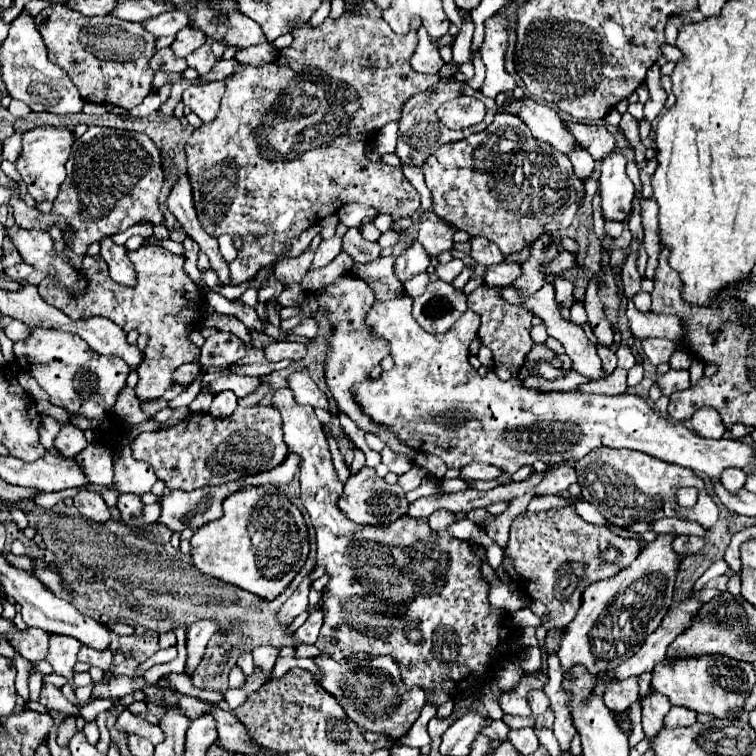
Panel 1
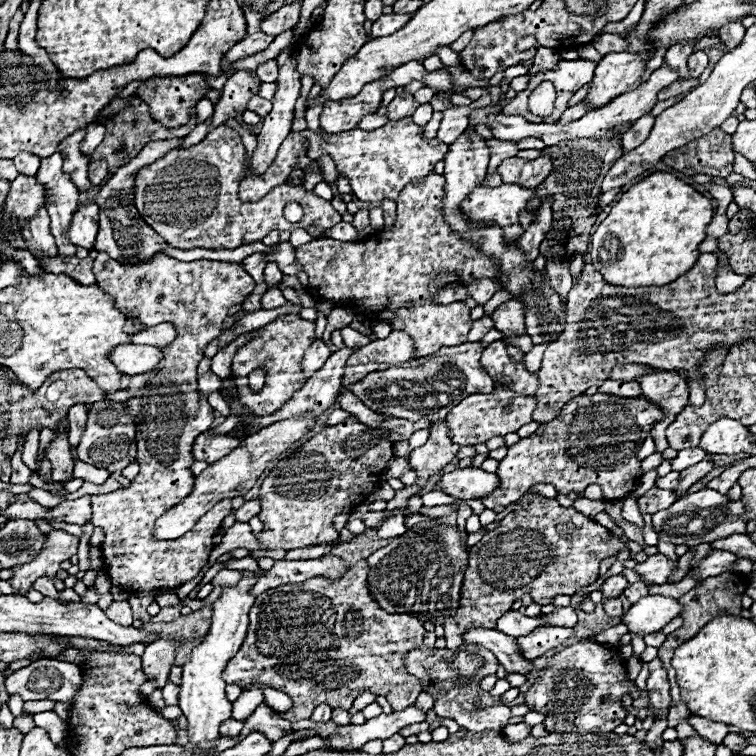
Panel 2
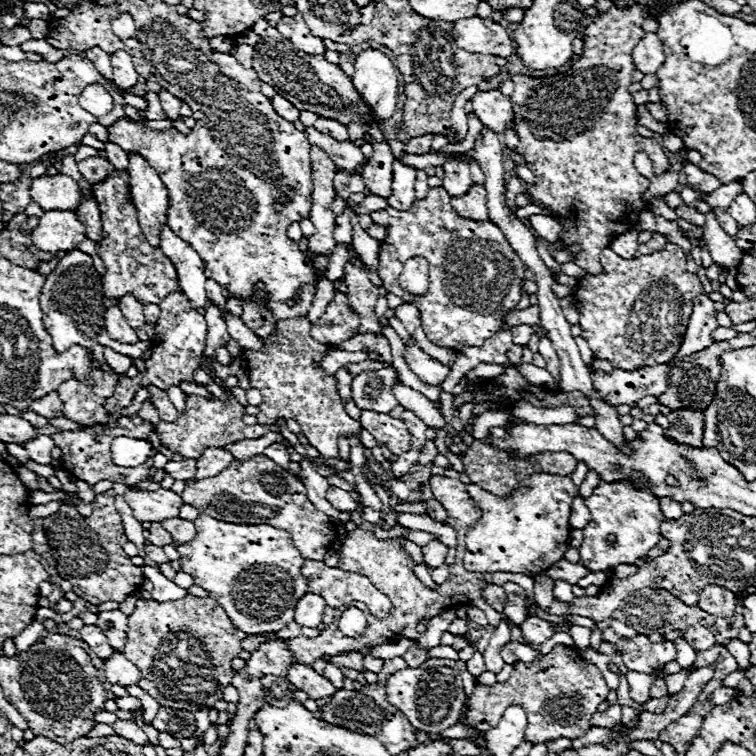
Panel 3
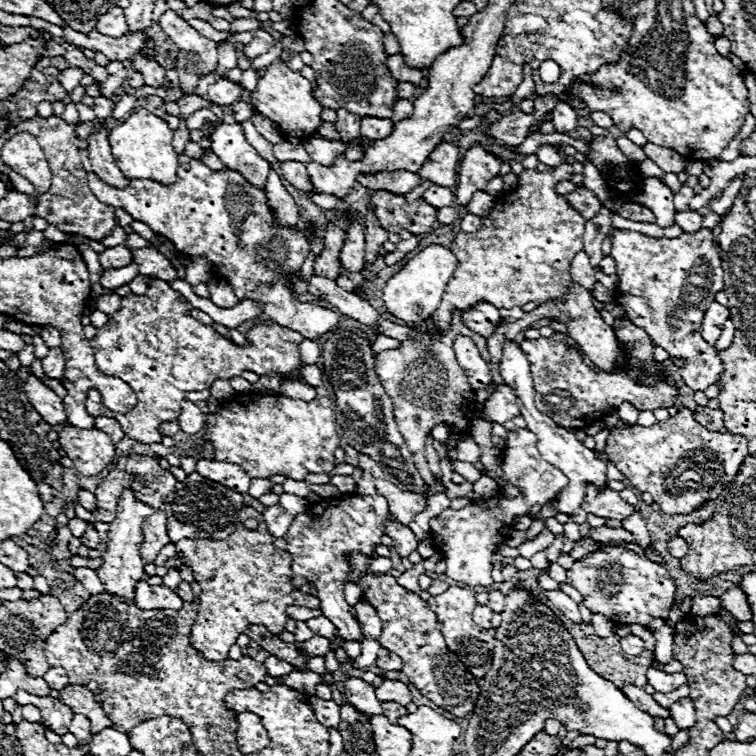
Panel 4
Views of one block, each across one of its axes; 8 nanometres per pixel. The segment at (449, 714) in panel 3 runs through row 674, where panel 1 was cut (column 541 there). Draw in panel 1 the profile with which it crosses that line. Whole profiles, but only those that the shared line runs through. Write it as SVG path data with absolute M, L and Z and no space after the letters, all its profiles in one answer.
M404 296L404 298L394 298L394 300L376 300L376 306L372 310L368 310L368 316L364 318L364 324L370 328L370 334L384 338L390 342L390 356L394 360L394 368L388 372L382 372L378 380L364 380L360 384L356 384L356 388L352 388L354 400L356 404L360 404L362 412L366 412L366 416L372 416L372 420L376 420L376 424L380 424L382 428L388 428L390 432L396 432L396 436L400 436L400 440L404 440L404 444L408 442L410 448L414 448L416 452L428 452L428 454L436 454L444 460L444 464L448 468L464 468L470 462L482 462L482 464L492 464L496 468L506 470L508 474L514 474L516 470L520 470L522 466L530 466L536 460L542 460L546 464L562 464L568 460L580 460L582 456L586 456L588 452L600 448L600 446L610 446L610 448L630 448L630 450L638 450L638 452L646 452L662 462L668 464L678 464L682 468L690 468L696 474L706 474L706 476L720 476L722 470L734 466L734 468L744 468L752 462L754 452L752 452L752 444L742 442L742 440L730 440L730 438L720 438L720 440L706 440L702 436L696 436L694 432L690 432L684 424L670 424L668 420L664 420L658 412L654 412L648 402L636 394L620 394L620 396L596 396L596 394L586 394L580 390L570 390L570 392L542 392L542 390L534 390L534 388L526 388L518 378L514 380L500 380L496 376L496 372L488 372L486 376L480 376L468 362L468 346L474 338L478 338L478 328L480 328L480 316L474 314L472 310L464 312L464 316L460 316L460 320L444 334L430 334L424 328L420 328L416 324L416 320L412 318L412 298Z

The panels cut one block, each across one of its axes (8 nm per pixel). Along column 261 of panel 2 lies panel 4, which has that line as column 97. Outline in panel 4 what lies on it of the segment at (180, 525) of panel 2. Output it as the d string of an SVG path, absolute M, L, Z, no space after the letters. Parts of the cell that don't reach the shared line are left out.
M66 426L58 434L58 442L66 456L74 462L74 468L86 478L102 474L116 456L112 440L98 428L80 430L74 426Z

